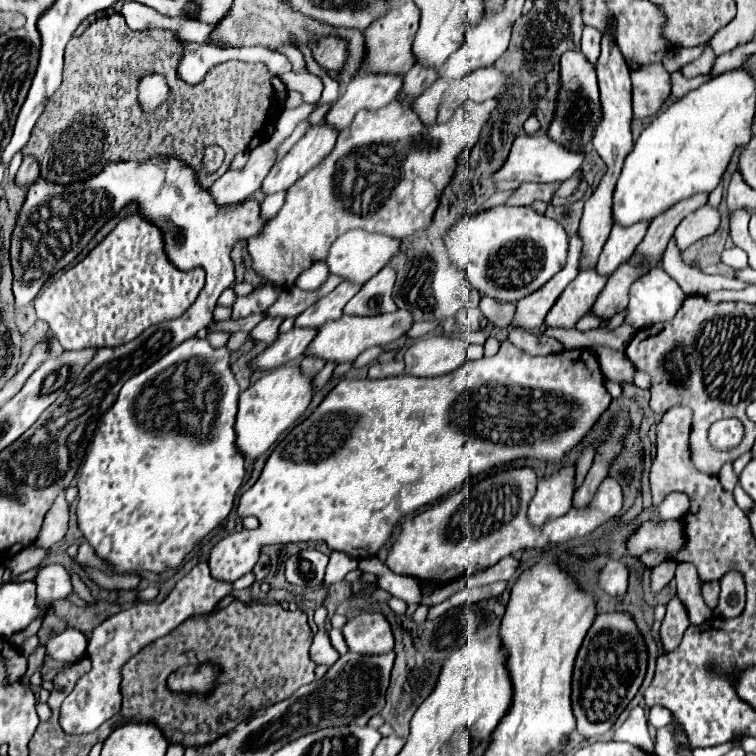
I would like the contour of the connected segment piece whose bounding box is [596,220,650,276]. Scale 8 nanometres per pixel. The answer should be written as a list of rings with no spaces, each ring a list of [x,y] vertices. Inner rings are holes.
[[[640,220],[638,224],[632,224],[632,226],[614,224],[602,248],[602,254],[598,258],[598,266],[596,266],[598,274],[610,276],[620,264],[630,260],[636,246],[644,240],[648,226],[650,226],[650,220]]]

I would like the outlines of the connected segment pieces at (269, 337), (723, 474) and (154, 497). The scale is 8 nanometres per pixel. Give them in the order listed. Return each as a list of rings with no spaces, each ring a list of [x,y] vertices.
[[[266,316],[252,332],[250,332],[250,336],[254,338],[254,340],[260,340],[260,342],[264,342],[264,344],[272,344],[276,338],[278,338],[278,326],[282,324],[282,318],[270,318],[270,316]]]
[[[726,462],[724,466],[722,466],[722,470],[720,470],[720,482],[722,482],[722,486],[726,488],[726,490],[734,490],[734,486],[736,486],[736,482],[738,482],[738,476],[734,474],[734,470],[732,470],[732,462]]]
[[[190,338],[190,340],[182,342],[180,346],[170,350],[164,358],[160,358],[146,370],[138,372],[136,376],[132,376],[122,386],[116,402],[102,416],[102,422],[92,438],[90,452],[86,454],[86,460],[80,468],[80,474],[78,474],[78,498],[80,500],[78,500],[78,508],[76,508],[78,528],[80,528],[82,536],[94,548],[94,554],[112,568],[112,572],[120,574],[120,572],[148,570],[148,572],[160,574],[168,568],[178,568],[182,564],[182,560],[186,558],[186,554],[192,552],[194,546],[204,540],[204,536],[208,536],[214,528],[218,528],[218,524],[222,524],[226,520],[226,516],[230,514],[230,510],[234,506],[236,490],[240,488],[242,478],[244,478],[244,456],[236,446],[236,430],[234,430],[238,394],[240,394],[240,388],[230,370],[230,350],[212,348],[208,344],[208,340],[200,340],[200,338]]]

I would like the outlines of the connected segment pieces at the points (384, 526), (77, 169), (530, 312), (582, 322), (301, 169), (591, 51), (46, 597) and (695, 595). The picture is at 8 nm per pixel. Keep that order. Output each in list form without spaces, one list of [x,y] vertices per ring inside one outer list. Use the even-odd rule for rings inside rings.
[[[508,340],[502,342],[496,356],[492,356],[492,358],[484,356],[480,360],[466,362],[458,370],[454,370],[446,376],[438,376],[438,378],[412,378],[408,374],[382,378],[382,380],[368,380],[368,378],[366,380],[348,380],[348,378],[342,378],[336,384],[336,388],[330,390],[330,394],[320,402],[320,406],[304,422],[294,426],[286,434],[286,438],[272,450],[272,454],[266,460],[266,466],[264,466],[260,478],[256,480],[256,484],[240,496],[238,514],[256,516],[260,520],[260,528],[250,530],[250,534],[242,534],[242,536],[234,534],[232,538],[230,536],[222,538],[210,552],[210,558],[208,558],[210,574],[212,574],[214,580],[222,580],[222,582],[234,582],[234,580],[242,578],[242,576],[236,576],[236,572],[230,572],[230,544],[234,548],[234,554],[236,554],[236,546],[238,546],[238,556],[256,556],[264,544],[288,544],[288,542],[322,540],[332,550],[344,552],[352,558],[374,556],[384,546],[384,542],[390,538],[392,528],[396,526],[396,522],[400,518],[420,510],[420,506],[426,506],[426,504],[432,504],[432,502],[440,500],[450,490],[460,486],[466,478],[476,476],[476,474],[480,474],[480,472],[484,472],[492,466],[506,464],[506,462],[512,462],[512,460],[518,460],[518,458],[542,458],[546,462],[548,460],[558,462],[568,450],[574,448],[574,444],[578,444],[586,436],[586,432],[594,426],[594,422],[600,418],[600,414],[608,408],[610,400],[612,398],[604,388],[604,376],[598,368],[596,356],[590,350],[570,350],[570,352],[560,352],[560,354],[552,354],[552,356],[530,356],[530,354],[518,350],[516,346],[512,346]]]
[[[121,13],[92,22],[80,36],[72,38],[66,44],[62,86],[46,102],[42,116],[32,128],[30,140],[22,148],[22,154],[34,156],[40,164],[40,176],[54,184],[88,180],[114,160],[148,160],[152,156],[174,154],[198,172],[198,180],[204,188],[210,188],[224,172],[228,172],[232,158],[250,148],[252,138],[258,136],[262,124],[270,114],[270,104],[274,102],[274,98],[280,98],[280,102],[284,100],[286,86],[282,86],[282,78],[270,74],[266,64],[246,64],[237,59],[212,66],[206,78],[200,84],[192,86],[178,78],[176,70],[180,58],[182,44],[172,30],[134,32],[126,25]],[[148,74],[162,74],[170,86],[168,100],[152,112],[144,112],[136,98],[136,84]],[[210,144],[218,144],[226,152],[224,166],[220,166],[220,170],[214,174],[206,174],[202,170],[204,148]]]
[[[578,234],[570,236],[568,244],[568,260],[554,278],[550,278],[550,284],[544,284],[538,288],[538,292],[532,292],[530,296],[522,298],[516,308],[516,316],[512,326],[522,326],[522,328],[540,328],[544,324],[544,318],[548,310],[554,306],[562,290],[578,276],[578,266],[582,260],[582,240]]]
[[[586,312],[586,316],[582,316],[580,320],[578,320],[578,324],[576,324],[576,328],[578,330],[592,330],[592,328],[598,328],[600,326],[600,318],[596,316],[596,314],[592,314],[592,312]]]
[[[314,124],[308,132],[292,146],[292,150],[274,164],[266,180],[262,182],[264,194],[274,194],[288,190],[296,180],[300,180],[314,164],[318,164],[326,154],[332,152],[338,138],[338,130],[330,124]]]
[[[590,26],[584,28],[582,50],[584,50],[586,60],[588,60],[592,66],[596,66],[596,60],[598,60],[598,56],[600,56],[600,38],[602,38],[602,34],[600,34],[596,28],[590,28]]]
[[[60,564],[40,568],[34,582],[36,582],[36,606],[42,612],[48,612],[52,602],[66,598],[72,592],[70,576]]]
[[[678,564],[676,584],[678,584],[678,598],[686,604],[692,624],[702,624],[706,618],[712,616],[712,610],[704,604],[702,580],[694,564]]]

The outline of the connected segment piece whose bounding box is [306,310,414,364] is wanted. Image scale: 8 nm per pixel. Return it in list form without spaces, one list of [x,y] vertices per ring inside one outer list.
[[[396,310],[396,312],[384,314],[384,316],[380,316],[380,314],[378,316],[342,316],[340,320],[326,322],[324,326],[320,326],[318,336],[314,338],[314,344],[310,344],[310,350],[306,350],[306,356],[320,356],[326,362],[334,360],[338,364],[356,360],[356,356],[362,354],[366,348],[386,346],[390,342],[396,342],[410,330],[412,324],[414,324],[414,320],[408,310]]]

